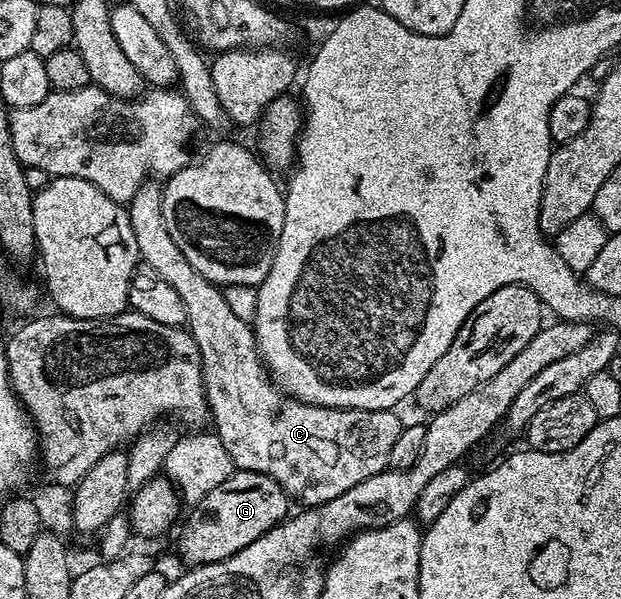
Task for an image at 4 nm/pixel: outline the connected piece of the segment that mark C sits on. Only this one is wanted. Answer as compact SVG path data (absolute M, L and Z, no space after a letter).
M146 182L142 185L138 194L134 194L134 198L126 205L130 230L134 230L134 242L138 242L138 254L143 264L156 271L178 293L178 298L182 298L182 306L186 306L186 327L200 351L200 373L204 376L204 393L208 399L210 420L216 423L216 436L222 446L226 446L226 454L230 454L233 465L241 472L261 472L274 478L274 482L282 486L289 498L293 501L301 500L304 506L319 506L330 502L338 498L338 494L346 494L350 486L358 486L358 482L366 482L366 478L383 472L388 467L390 450L402 427L402 420L395 416L397 413L386 408L323 408L317 404L303 404L289 396L272 379L264 361L260 359L253 325L234 315L234 310L230 310L226 303L223 291L198 274L198 270L186 262L186 254L178 250L174 238L170 238L170 230L166 230L166 218L162 218L163 197L164 189L159 183Z

